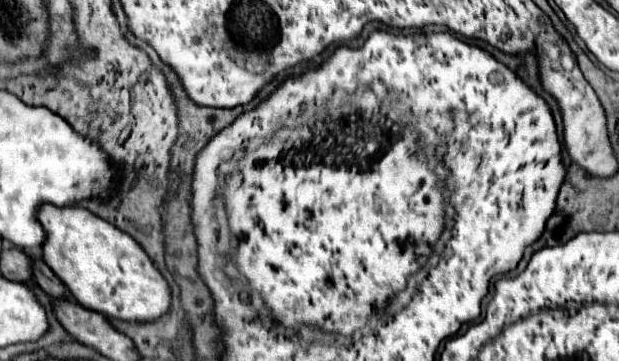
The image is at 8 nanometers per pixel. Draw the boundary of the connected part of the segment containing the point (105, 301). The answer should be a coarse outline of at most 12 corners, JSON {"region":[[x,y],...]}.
{"region":[[41,205],[43,259],[77,303],[125,321],[169,285],[115,225]]}

